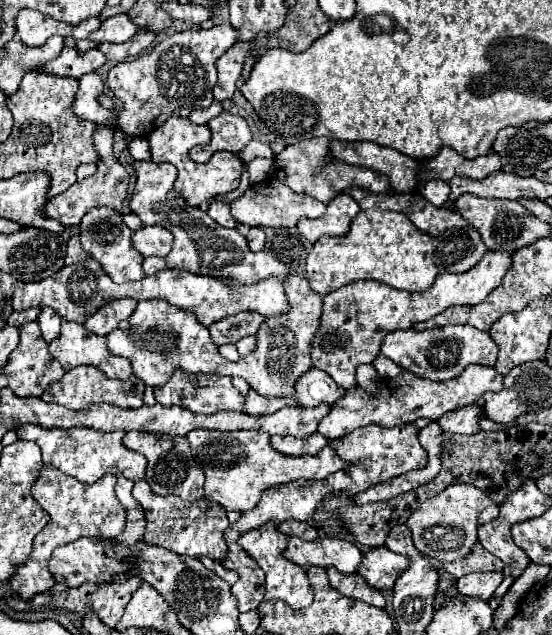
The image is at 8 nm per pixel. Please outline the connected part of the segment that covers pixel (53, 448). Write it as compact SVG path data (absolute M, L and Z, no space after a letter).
M28 424L28 426L22 426L18 430L20 440L32 440L40 446L44 464L54 464L64 474L74 476L76 480L86 482L86 484L96 482L104 474L124 474L126 478L130 478L134 482L144 478L146 458L134 450L128 450L122 444L122 436L124 436L124 432L120 432L120 430L100 432L100 430L82 428L82 426L68 428L68 430L60 430L60 428L46 430L46 428Z

